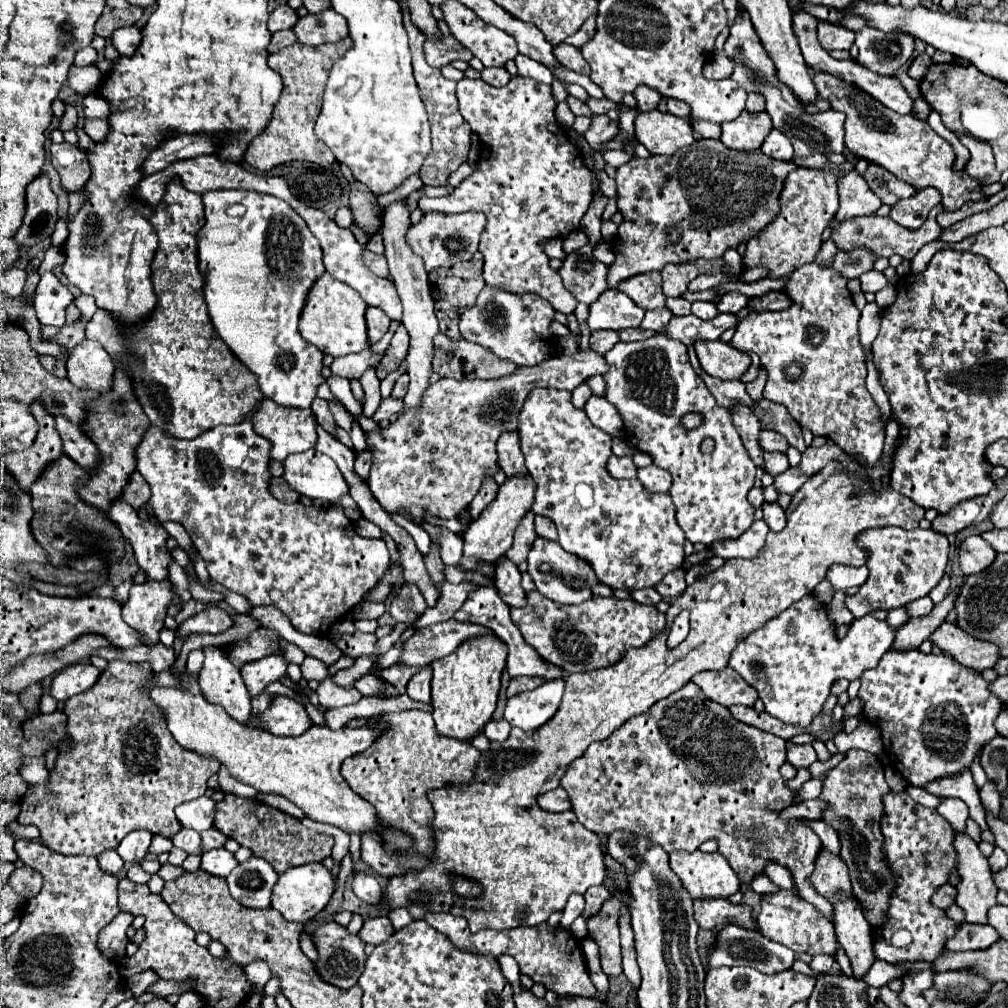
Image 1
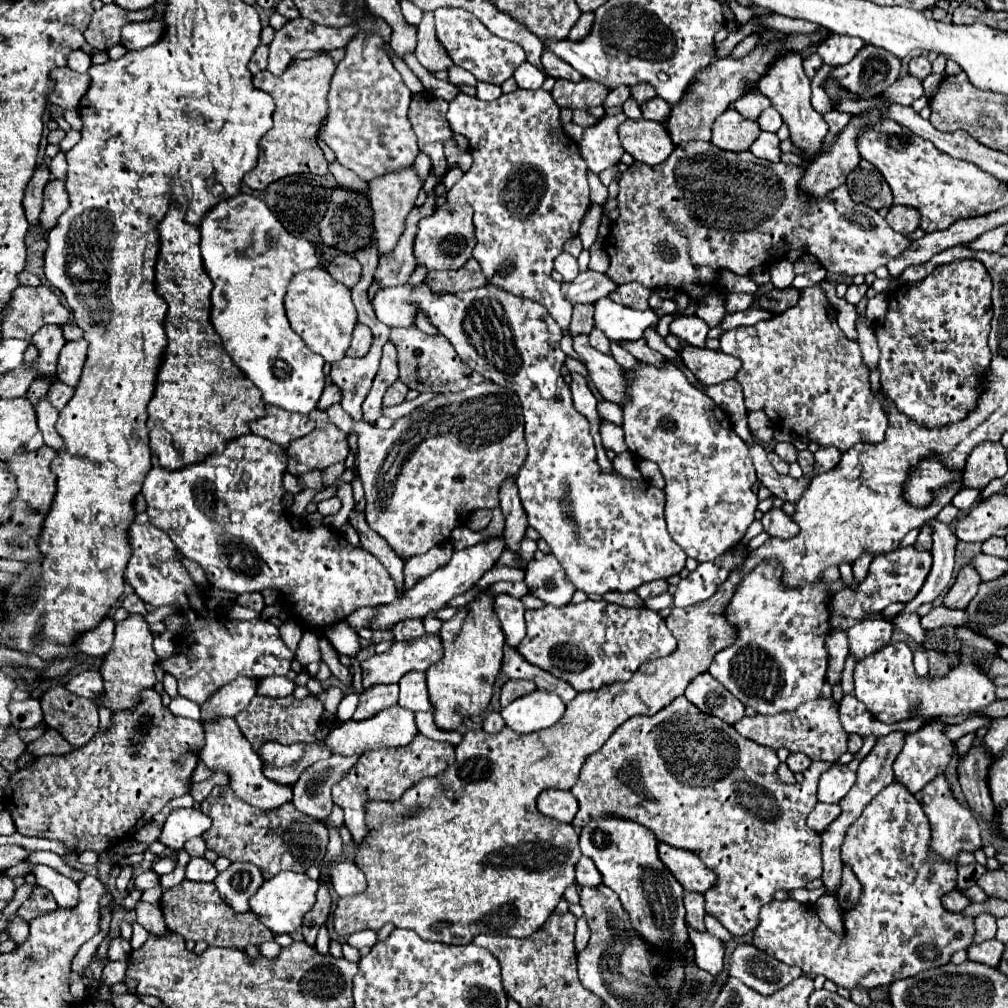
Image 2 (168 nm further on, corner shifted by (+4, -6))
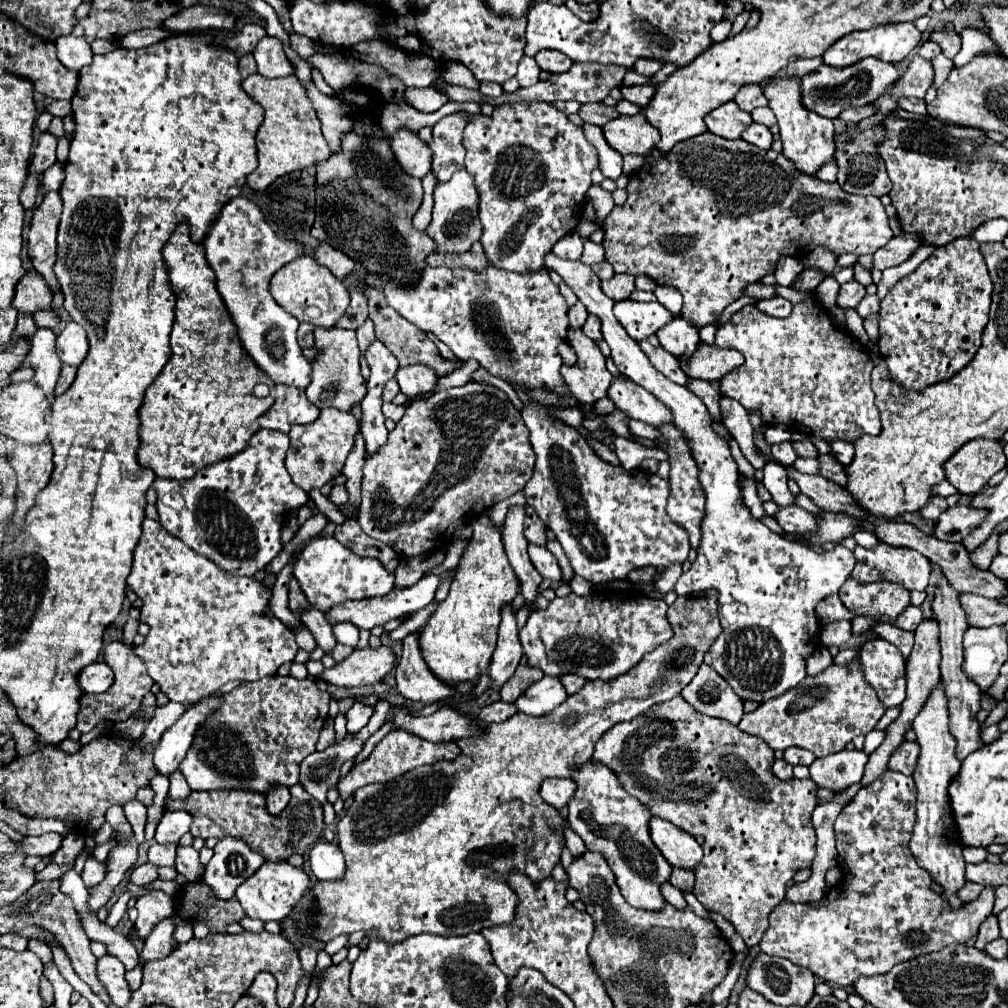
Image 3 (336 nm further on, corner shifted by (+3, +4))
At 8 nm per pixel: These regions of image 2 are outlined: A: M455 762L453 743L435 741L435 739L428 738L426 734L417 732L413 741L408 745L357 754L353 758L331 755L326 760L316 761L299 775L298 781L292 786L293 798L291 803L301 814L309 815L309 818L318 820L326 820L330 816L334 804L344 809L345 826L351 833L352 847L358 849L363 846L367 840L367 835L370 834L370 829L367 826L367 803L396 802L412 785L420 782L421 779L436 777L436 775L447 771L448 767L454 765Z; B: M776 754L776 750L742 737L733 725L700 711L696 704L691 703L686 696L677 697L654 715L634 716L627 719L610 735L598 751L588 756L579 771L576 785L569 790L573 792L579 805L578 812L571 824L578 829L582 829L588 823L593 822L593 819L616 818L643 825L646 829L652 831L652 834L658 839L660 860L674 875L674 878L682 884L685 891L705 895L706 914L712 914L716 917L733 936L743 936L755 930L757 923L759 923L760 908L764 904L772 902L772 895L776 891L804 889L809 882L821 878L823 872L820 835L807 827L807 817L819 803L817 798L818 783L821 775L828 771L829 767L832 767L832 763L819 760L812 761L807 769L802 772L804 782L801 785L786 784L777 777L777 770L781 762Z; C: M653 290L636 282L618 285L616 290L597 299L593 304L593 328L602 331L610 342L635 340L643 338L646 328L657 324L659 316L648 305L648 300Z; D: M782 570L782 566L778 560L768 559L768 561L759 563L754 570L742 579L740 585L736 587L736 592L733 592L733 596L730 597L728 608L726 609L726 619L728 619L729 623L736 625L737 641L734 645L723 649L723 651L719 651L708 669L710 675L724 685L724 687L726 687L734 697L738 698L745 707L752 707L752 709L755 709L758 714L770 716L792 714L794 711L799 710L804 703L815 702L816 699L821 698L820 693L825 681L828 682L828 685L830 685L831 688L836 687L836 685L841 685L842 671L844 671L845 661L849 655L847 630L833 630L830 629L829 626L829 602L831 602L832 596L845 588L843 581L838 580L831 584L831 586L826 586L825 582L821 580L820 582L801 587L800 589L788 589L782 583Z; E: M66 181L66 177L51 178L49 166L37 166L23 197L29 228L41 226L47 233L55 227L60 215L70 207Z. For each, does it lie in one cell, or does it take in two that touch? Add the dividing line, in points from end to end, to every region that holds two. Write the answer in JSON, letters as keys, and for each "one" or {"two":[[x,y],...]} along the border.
{"A":{"two":[[360,755],[357,761],[331,787],[330,795],[335,803]]},"B":{"two":[[659,842],[693,851],[715,873],[715,884],[704,894]]},"C":{"two":[[607,297],[609,296],[613,300],[631,308],[640,310],[650,308]]},"D":{"two":[[830,629],[824,639],[828,653],[828,666],[824,675],[825,680]]},"E":{"two":[[51,178],[44,187],[39,220],[41,225]]}}

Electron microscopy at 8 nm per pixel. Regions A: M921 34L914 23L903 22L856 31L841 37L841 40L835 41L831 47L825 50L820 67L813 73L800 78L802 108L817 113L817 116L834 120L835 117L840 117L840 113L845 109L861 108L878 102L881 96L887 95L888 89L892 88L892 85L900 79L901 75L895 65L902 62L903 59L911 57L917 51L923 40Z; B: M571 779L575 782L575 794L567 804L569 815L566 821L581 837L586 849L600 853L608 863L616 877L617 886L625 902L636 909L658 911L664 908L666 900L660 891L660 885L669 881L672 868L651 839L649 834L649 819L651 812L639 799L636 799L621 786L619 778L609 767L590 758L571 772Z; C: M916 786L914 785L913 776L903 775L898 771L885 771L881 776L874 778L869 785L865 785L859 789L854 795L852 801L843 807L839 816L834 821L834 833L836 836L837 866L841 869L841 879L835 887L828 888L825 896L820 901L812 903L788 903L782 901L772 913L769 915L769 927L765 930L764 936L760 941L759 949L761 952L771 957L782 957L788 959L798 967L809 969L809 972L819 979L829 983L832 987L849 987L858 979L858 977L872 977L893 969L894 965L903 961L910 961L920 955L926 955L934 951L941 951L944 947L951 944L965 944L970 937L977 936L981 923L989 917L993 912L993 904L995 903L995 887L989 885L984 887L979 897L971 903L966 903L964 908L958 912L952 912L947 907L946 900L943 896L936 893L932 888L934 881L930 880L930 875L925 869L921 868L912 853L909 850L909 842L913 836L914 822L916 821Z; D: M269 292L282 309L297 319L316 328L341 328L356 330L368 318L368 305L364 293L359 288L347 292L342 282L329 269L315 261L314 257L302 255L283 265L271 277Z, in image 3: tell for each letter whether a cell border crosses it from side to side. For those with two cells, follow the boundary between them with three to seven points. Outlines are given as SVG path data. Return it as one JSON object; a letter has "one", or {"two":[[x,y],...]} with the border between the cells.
{"A":{"two":[[822,64],[829,64],[833,67],[848,67],[867,56],[874,56],[894,65]]},"B":"one","C":"one","D":{"two":[[350,292],[349,302],[344,309],[345,311],[333,325],[334,327]]}}

